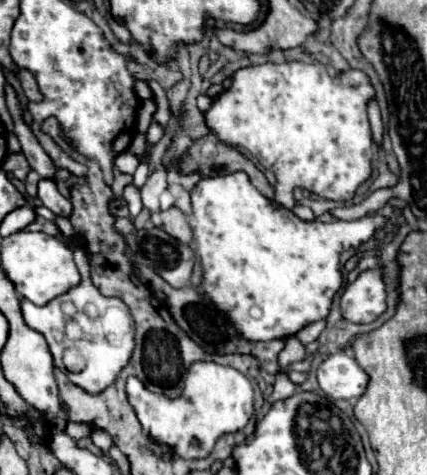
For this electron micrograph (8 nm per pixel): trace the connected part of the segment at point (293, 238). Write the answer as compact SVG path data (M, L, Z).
M241 171L213 179L201 179L191 191L191 205L193 241L203 271L199 293L203 299L209 299L221 313L229 317L239 337L245 337L249 341L291 337L305 325L327 319L333 297L343 285L339 257L345 249L351 249L343 245L343 235L353 235L351 239L355 239L357 235L357 241L361 241L359 245L363 245L371 239L371 229L383 225L383 219L375 219L371 215L357 221L301 221L297 215L293 215L293 211L263 197Z

